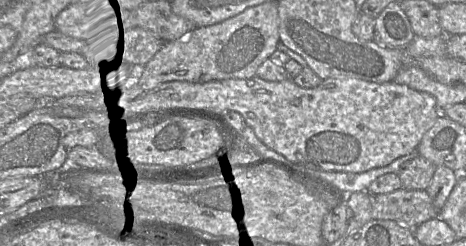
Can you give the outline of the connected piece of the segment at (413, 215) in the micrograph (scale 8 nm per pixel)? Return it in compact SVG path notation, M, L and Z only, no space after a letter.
M400 188L391 193L371 195L371 204L372 219L392 220L409 229L437 218L440 212L433 206L427 190Z

